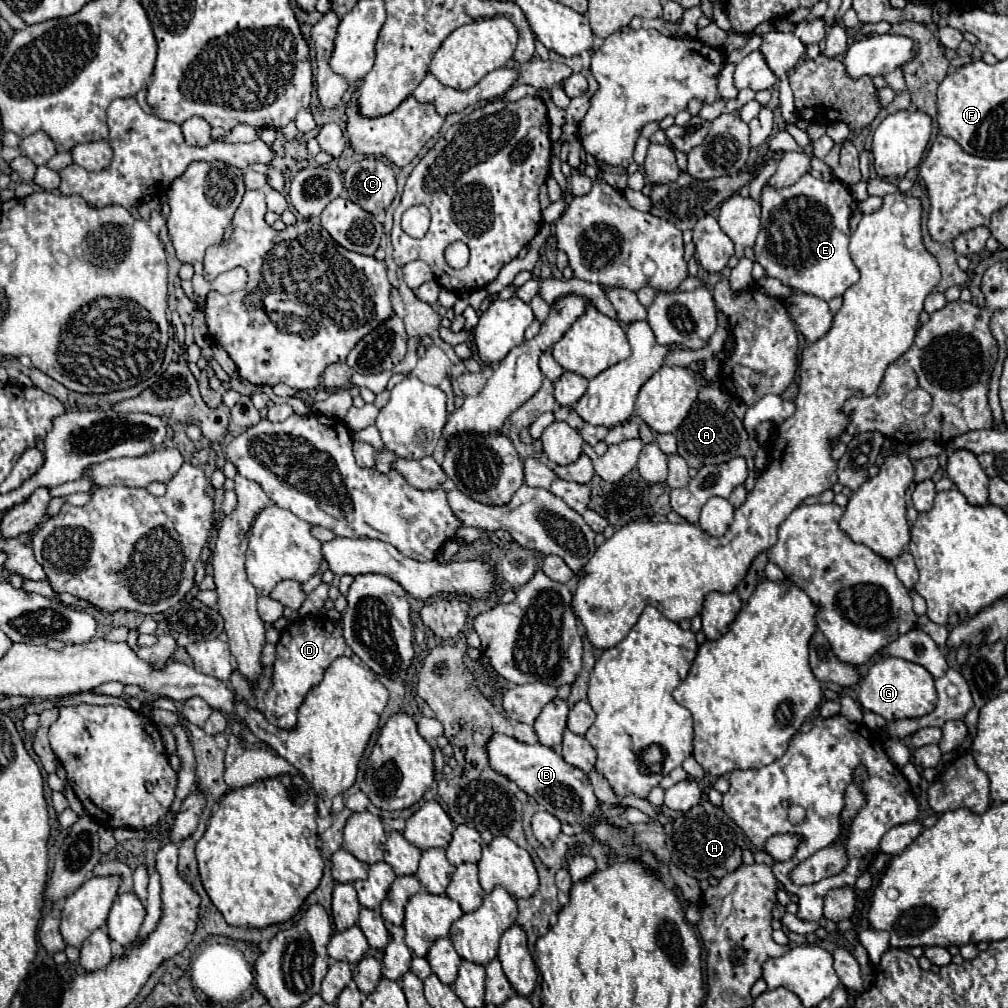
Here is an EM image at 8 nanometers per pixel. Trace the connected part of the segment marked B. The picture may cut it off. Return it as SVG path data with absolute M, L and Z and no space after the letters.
M492 735L488 741L488 757L494 771L510 777L522 791L534 797L548 813L558 817L562 823L588 827L588 819L594 819L594 811L600 809L600 801L594 795L592 783L582 769L568 765L546 745L526 745L506 735Z

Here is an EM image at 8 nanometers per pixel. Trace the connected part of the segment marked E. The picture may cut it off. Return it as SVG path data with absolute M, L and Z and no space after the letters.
M806 173L796 185L786 189L762 189L762 229L754 253L766 277L782 281L786 287L830 301L858 281L858 269L848 255L850 215L856 201L840 181L822 181Z

